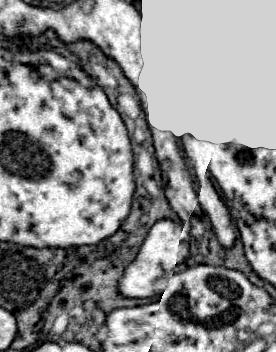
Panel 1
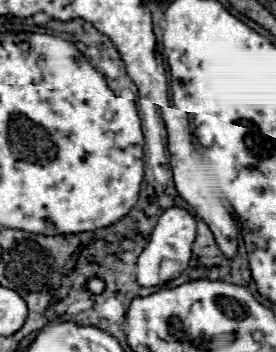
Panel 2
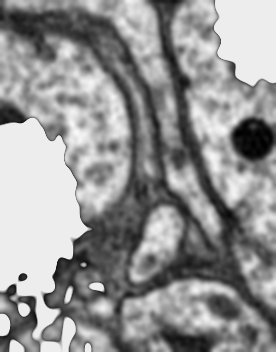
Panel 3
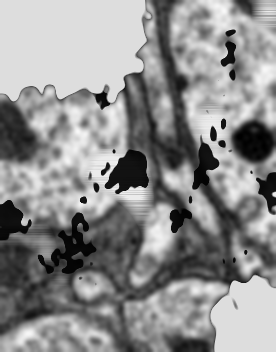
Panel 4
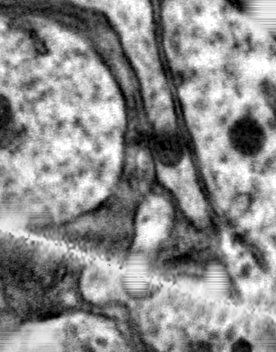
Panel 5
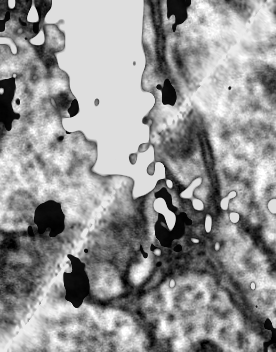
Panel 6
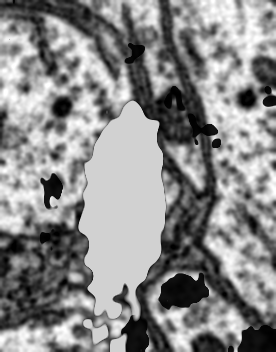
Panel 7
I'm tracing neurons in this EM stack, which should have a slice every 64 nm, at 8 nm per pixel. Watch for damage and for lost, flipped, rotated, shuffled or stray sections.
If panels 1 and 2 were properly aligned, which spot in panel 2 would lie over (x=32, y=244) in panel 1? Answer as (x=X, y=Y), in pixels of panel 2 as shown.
(x=47, y=233)

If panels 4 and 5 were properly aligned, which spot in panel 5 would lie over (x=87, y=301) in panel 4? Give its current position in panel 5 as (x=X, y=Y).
(x=94, y=301)

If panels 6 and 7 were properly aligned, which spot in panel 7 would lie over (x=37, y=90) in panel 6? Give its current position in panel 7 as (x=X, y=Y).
(x=38, y=97)

